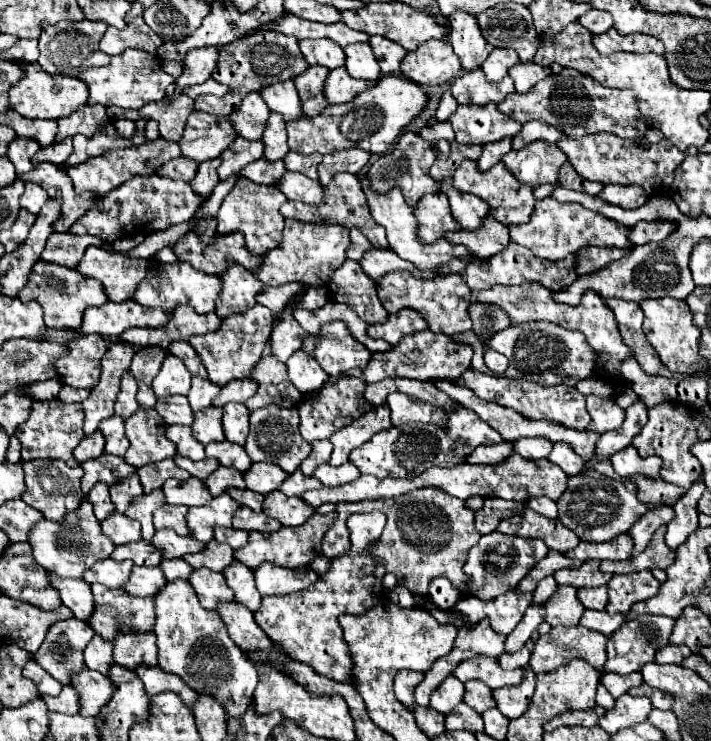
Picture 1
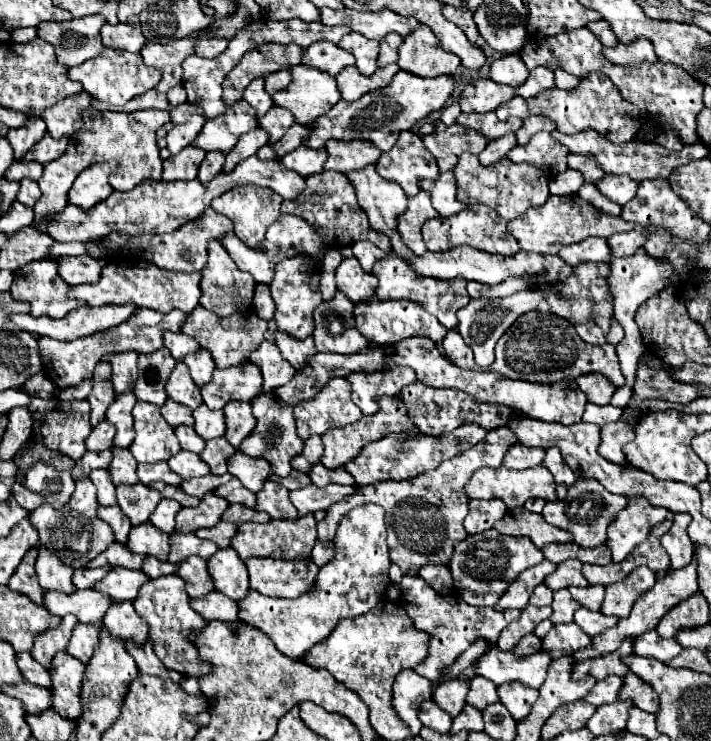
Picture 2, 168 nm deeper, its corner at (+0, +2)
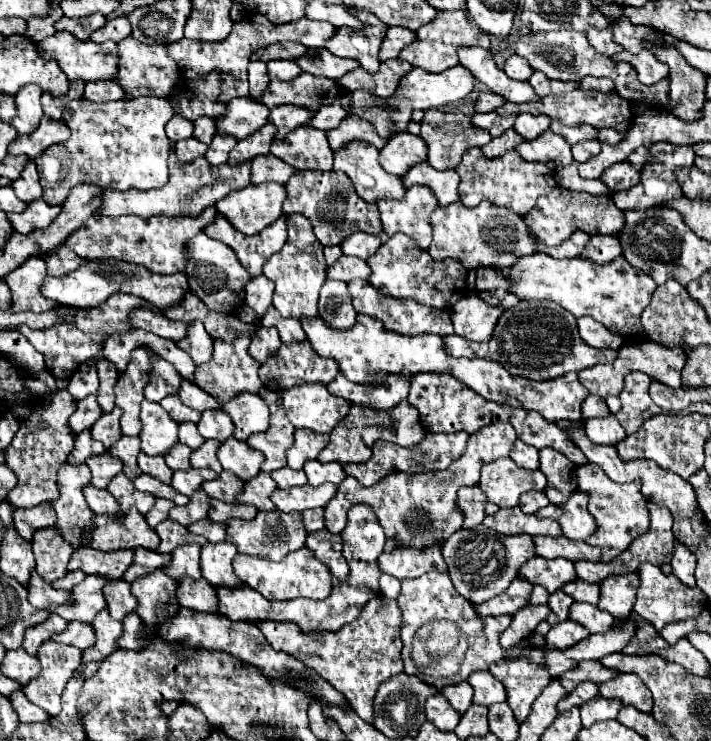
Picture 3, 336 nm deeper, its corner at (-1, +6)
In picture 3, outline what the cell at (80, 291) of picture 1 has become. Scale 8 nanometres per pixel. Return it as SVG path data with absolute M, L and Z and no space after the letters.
M43 257L27 259L21 267L5 275L5 283L13 295L13 311L45 313L57 307L57 303L41 295L41 287L47 279L47 267Z

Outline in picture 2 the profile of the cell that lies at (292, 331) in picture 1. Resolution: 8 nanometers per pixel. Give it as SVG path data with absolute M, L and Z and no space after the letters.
M296 255L296 257L284 259L276 263L276 273L270 283L272 299L276 303L274 321L280 331L288 331L288 335L292 335L294 339L306 339L308 335L312 335L314 331L312 313L322 303L320 285L318 285L318 269L312 269L312 267L316 267L316 261L308 255Z

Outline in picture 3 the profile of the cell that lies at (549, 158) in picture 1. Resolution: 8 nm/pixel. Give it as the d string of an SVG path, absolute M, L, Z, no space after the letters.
M545 131L533 141L523 141L517 147L517 153L525 161L539 161L555 169L573 163L571 145L561 135L553 135L553 131Z

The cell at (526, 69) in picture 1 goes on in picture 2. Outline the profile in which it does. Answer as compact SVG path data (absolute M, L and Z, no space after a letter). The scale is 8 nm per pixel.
M536 67L530 71L528 79L520 85L518 89L518 95L524 97L524 99L530 99L530 97L536 97L538 93L546 91L546 89L554 89L554 73L548 71L546 67Z

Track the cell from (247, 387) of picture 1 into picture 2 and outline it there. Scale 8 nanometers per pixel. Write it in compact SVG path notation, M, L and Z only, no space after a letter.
M252 363L240 367L228 367L224 371L216 369L212 383L204 385L204 403L210 409L222 409L228 401L250 401L260 395L262 375Z

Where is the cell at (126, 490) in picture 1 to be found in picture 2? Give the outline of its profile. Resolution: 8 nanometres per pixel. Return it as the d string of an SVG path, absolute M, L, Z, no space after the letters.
M112 447L112 461L108 471L112 473L112 481L114 485L132 485L138 483L138 475L136 475L136 459L132 457L132 453L128 449L120 449L120 447Z

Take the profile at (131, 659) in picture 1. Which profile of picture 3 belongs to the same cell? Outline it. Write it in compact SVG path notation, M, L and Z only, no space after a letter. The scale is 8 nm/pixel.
M123 579L111 581L109 587L105 587L105 597L107 597L107 609L111 617L117 621L123 621L137 607L135 597L131 595L131 585Z

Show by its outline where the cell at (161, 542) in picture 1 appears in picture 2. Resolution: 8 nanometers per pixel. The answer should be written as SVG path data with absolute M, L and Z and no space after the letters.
M150 523L132 527L126 547L132 553L142 553L142 555L154 555L156 559L168 559L168 535L162 533L160 529L152 527Z

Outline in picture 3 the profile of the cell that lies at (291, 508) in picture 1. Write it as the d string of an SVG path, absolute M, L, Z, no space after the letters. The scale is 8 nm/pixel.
M259 473L255 479L249 479L245 481L245 487L243 487L243 493L237 497L239 503L245 503L245 505L255 505L259 511L273 511L277 509L275 503L269 499L269 495L277 489L277 485L273 483L271 475L269 473Z

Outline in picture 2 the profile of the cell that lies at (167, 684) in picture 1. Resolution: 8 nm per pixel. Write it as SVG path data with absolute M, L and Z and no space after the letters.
M148 639L144 645L134 645L132 641L128 641L126 643L126 651L132 655L132 659L136 661L136 665L138 665L138 669L140 669L140 673L146 673L146 675L158 675L158 677L162 677L162 679L170 679L170 681L180 681L182 679L182 675L178 673L178 671L168 671L162 663L160 663L160 659L156 657L156 653L154 653L154 649L152 649L152 641Z

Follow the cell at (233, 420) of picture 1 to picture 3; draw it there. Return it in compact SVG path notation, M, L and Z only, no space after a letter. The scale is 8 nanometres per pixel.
M257 393L235 395L231 401L223 403L221 409L233 419L235 439L245 441L249 435L267 431L269 427L269 409Z

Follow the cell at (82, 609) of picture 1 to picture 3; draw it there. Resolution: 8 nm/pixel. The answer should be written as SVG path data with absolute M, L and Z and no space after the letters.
M47 527L33 535L33 553L37 573L43 581L53 583L67 573L69 555L73 555L73 549L61 539L61 535L57 535L55 527Z

